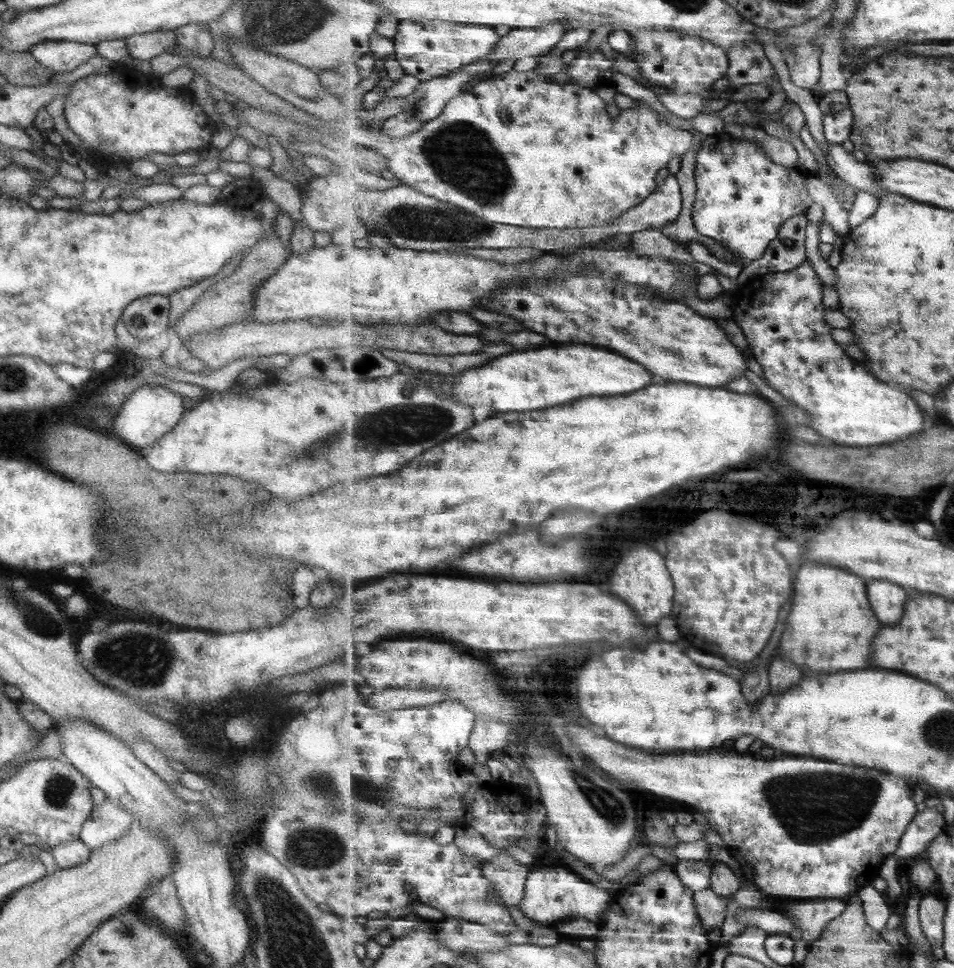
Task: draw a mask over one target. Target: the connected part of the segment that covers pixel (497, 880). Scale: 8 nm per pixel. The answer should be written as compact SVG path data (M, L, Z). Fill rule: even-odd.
M504 853L498 858L484 862L484 876L489 878L502 898L521 910L522 899L527 893L527 882L532 871L529 865L521 864L517 858Z

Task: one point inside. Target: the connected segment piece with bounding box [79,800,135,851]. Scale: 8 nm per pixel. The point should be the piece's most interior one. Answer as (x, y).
(108, 822)

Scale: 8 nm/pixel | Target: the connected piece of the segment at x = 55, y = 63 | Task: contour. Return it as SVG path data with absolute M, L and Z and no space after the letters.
M49 40L34 44L30 53L46 70L52 70L54 76L73 71L98 54L98 50L97 46L90 44Z

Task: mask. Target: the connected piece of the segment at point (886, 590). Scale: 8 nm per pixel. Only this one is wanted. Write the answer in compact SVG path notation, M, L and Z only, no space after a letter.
M873 580L869 581L869 594L873 609L885 625L899 625L903 621L910 597L902 586L888 580Z

